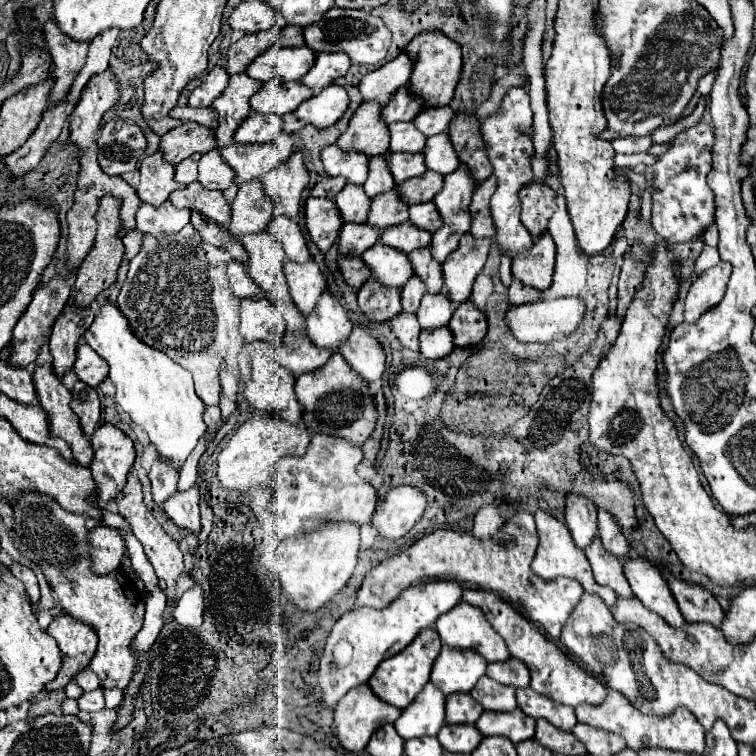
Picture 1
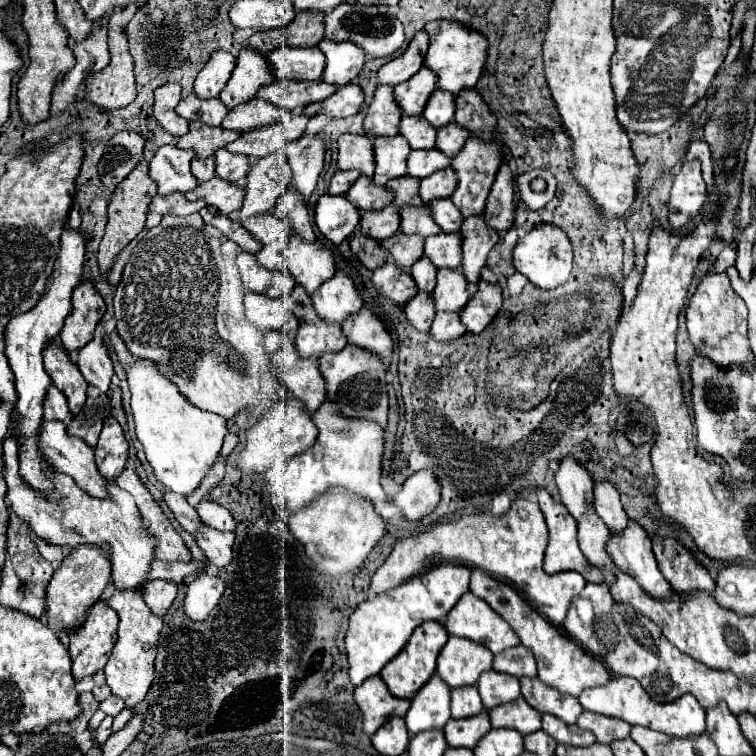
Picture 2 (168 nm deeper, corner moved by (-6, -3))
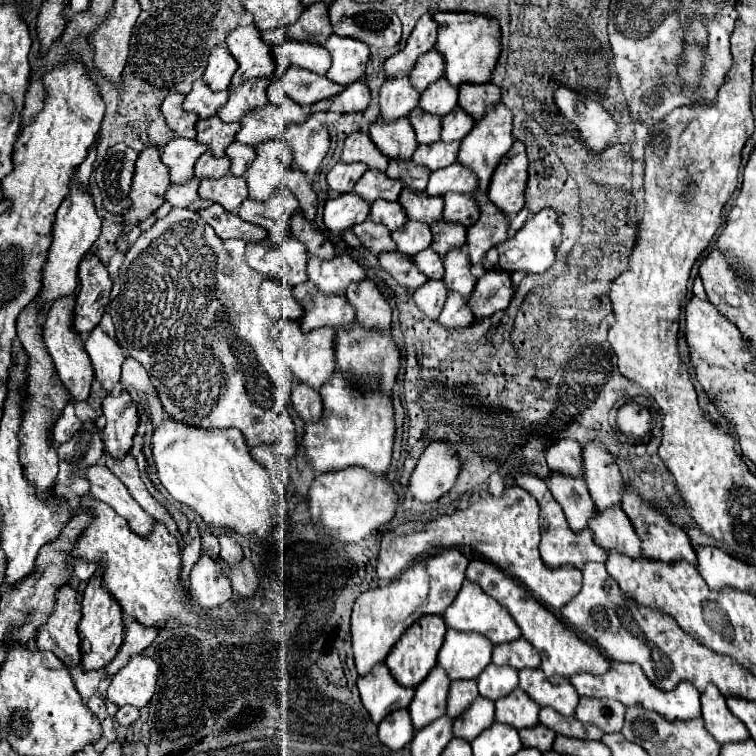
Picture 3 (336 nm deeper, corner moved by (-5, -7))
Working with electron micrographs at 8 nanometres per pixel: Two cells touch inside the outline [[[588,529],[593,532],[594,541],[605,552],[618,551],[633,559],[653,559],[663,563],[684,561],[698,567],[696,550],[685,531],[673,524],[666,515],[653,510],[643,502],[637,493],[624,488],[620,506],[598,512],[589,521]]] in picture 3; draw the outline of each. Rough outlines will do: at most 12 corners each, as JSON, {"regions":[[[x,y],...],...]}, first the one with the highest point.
{"regions":[[[624,488],[644,558],[698,567],[685,531]],[[620,506],[590,519],[597,546],[644,558],[641,539]]]}

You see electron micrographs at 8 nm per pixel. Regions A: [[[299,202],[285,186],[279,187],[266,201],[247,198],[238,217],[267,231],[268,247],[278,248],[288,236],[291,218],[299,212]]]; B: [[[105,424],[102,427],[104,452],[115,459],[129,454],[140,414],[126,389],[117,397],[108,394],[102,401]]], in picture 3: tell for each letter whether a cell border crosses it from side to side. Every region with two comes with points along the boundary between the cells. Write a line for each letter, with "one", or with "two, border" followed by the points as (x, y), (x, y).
A: one
B: one

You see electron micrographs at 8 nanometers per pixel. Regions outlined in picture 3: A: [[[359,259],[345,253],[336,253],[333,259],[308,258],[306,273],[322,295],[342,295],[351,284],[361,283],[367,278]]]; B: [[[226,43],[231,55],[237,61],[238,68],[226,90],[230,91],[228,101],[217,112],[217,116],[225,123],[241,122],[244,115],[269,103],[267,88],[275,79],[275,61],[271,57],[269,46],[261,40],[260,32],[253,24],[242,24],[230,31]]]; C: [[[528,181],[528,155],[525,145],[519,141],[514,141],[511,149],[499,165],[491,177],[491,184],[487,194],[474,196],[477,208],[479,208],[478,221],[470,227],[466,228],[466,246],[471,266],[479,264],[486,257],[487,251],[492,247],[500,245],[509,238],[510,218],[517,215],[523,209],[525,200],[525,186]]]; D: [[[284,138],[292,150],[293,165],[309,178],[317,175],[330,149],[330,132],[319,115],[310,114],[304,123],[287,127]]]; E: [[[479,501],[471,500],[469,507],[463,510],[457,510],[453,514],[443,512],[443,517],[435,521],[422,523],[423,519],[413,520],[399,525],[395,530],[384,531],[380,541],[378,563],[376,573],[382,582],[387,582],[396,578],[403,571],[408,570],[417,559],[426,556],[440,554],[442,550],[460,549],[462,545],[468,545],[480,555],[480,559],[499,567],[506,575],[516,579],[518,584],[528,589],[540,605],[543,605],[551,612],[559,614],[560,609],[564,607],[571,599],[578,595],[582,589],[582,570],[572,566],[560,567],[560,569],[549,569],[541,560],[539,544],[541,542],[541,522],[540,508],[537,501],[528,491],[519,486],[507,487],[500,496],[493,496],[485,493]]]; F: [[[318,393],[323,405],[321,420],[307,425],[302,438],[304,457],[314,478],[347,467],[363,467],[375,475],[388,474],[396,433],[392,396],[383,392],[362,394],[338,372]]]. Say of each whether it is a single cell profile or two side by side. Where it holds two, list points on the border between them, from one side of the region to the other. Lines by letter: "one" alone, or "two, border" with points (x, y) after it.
A: one
B: two, border (270, 81), (264, 78), (251, 78), (230, 91)
C: two, border (485, 195), (496, 206), (508, 217)
D: one
E: one
F: one

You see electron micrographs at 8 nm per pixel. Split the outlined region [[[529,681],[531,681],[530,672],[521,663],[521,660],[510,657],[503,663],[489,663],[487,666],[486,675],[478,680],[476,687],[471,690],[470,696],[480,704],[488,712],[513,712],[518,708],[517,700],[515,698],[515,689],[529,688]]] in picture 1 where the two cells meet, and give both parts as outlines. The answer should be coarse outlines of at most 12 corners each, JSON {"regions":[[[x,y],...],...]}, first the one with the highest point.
{"regions":[[[510,657],[489,663],[486,676],[514,689],[529,688],[530,672]],[[484,675],[470,696],[488,712],[518,708],[515,689]]]}

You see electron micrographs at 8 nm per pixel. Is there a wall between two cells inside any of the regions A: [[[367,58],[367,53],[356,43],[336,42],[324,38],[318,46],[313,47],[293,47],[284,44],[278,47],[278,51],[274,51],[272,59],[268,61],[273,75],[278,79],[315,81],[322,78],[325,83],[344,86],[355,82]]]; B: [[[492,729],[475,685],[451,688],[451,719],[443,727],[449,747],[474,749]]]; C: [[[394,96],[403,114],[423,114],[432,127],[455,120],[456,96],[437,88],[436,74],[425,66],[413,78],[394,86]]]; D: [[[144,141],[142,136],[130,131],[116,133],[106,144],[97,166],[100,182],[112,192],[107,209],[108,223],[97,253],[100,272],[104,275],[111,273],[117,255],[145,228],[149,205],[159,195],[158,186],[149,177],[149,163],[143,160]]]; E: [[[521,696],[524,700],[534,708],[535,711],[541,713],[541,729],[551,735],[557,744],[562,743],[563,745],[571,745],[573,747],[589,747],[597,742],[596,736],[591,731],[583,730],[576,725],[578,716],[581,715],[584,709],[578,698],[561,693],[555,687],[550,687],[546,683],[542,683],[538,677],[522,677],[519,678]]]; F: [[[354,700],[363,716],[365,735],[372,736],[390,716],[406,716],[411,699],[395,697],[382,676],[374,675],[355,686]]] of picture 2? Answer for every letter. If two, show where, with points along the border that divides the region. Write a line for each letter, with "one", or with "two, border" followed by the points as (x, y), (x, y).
A: two, border (316, 46), (325, 57), (322, 77)
B: two, border (485, 708), (472, 716), (451, 718)
C: two, border (437, 88), (429, 95), (423, 107), (423, 113)
D: two, border (142, 160), (131, 169), (115, 187), (113, 192)
E: two, border (541, 714), (554, 714), (569, 724), (575, 724)
F: one

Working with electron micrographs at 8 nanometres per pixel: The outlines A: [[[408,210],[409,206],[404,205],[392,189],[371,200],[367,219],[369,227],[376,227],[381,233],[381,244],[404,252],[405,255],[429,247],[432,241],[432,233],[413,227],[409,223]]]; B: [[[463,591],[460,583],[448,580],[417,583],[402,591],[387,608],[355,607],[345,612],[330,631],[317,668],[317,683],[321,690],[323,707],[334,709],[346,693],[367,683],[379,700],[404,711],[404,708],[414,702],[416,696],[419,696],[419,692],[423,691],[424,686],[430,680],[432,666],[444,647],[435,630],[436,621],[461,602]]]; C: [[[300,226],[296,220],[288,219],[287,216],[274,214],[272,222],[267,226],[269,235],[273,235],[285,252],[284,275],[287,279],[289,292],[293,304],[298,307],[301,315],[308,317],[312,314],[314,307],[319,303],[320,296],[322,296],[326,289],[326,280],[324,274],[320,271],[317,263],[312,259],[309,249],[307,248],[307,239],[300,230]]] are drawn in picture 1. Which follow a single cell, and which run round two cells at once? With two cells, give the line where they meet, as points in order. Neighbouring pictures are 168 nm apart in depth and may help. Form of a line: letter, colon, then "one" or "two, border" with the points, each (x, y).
A: two, border (408, 221), (388, 227), (381, 233)
B: two, border (434, 627), (422, 630), (402, 651), (384, 659), (375, 668), (367, 683)
C: two, border (311, 259), (305, 263), (293, 262), (291, 260), (285, 261)

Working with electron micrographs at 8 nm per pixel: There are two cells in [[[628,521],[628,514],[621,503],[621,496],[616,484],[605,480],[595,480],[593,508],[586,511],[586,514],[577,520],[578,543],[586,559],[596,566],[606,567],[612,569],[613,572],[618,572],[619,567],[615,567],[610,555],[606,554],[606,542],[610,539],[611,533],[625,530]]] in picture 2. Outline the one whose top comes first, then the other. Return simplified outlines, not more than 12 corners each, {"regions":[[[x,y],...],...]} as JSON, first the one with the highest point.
{"regions":[[[595,480],[593,508],[611,533],[627,527],[616,484]],[[590,508],[577,520],[586,559],[618,572],[606,542],[610,529]]]}

